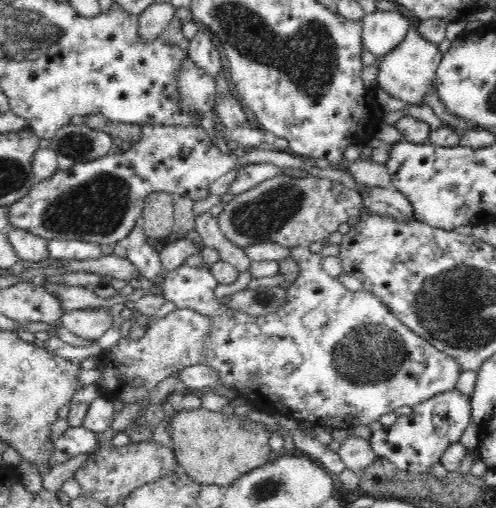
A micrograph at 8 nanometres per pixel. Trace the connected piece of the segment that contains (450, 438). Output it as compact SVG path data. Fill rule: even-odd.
M458 389L448 390L414 406L412 414L400 416L395 424L372 433L370 445L377 457L387 459L404 472L429 474L431 468L440 463L444 452L452 444L460 443L470 421L471 396Z

